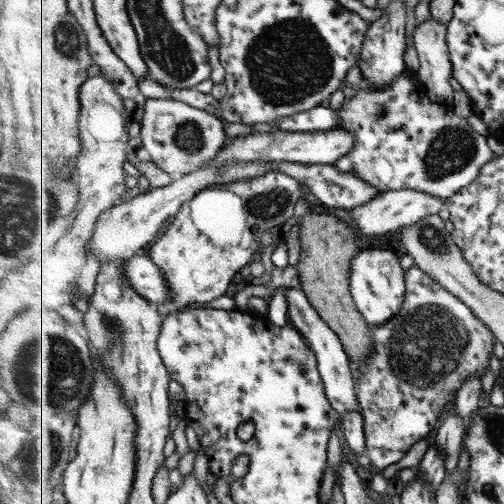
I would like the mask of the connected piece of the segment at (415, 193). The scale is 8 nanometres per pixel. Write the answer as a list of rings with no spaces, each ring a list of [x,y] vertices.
[[[413,189],[390,190],[382,192],[377,198],[371,199],[367,204],[355,206],[349,215],[355,222],[355,228],[366,236],[383,236],[389,232],[400,232],[403,227],[415,224],[426,216],[439,214],[446,207],[446,201],[441,197]]]

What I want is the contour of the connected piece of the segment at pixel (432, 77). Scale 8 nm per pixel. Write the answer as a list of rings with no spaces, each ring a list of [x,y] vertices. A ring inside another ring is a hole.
[[[429,17],[415,28],[413,55],[419,59],[417,72],[429,97],[437,104],[451,107],[455,90],[449,80],[453,77],[454,66],[447,33],[448,25]]]

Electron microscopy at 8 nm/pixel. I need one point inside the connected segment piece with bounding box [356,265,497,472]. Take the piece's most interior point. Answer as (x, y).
(424, 356)

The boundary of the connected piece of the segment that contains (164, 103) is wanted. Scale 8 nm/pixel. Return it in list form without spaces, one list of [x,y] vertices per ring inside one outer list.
[[[174,98],[147,99],[141,131],[144,148],[152,162],[171,177],[200,171],[225,148],[228,136],[224,123],[217,115]]]

